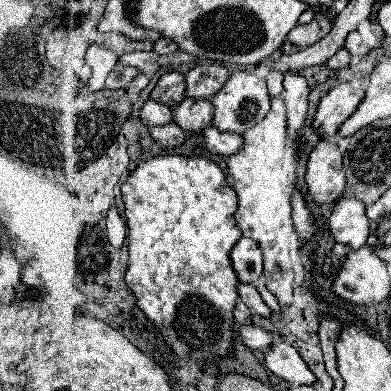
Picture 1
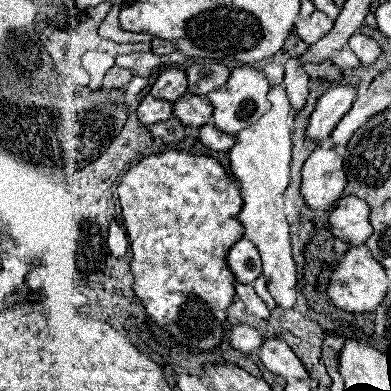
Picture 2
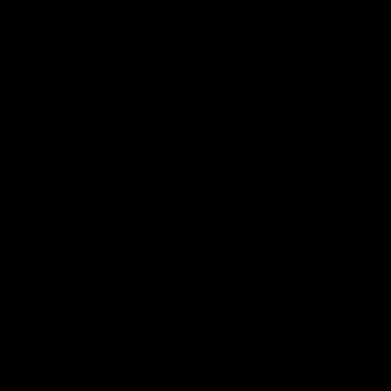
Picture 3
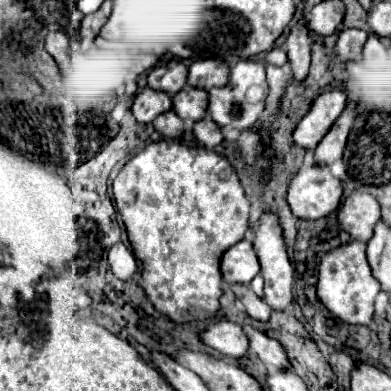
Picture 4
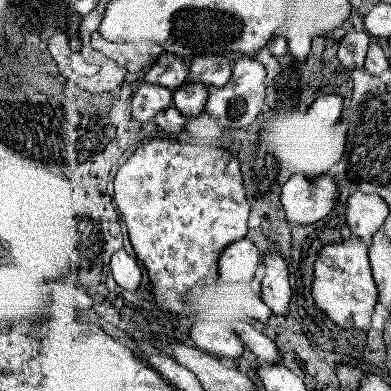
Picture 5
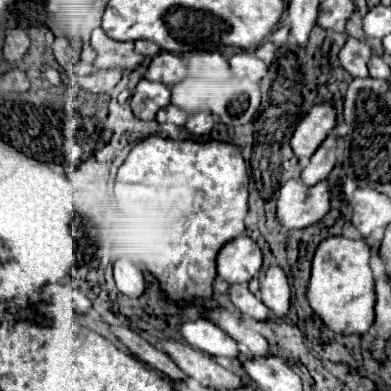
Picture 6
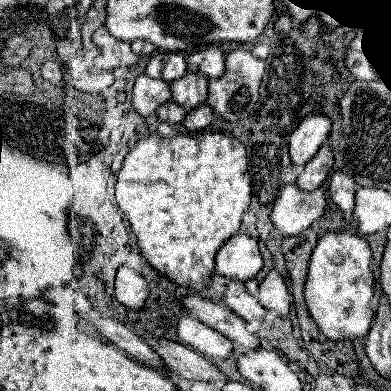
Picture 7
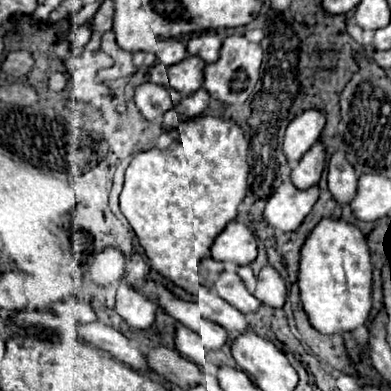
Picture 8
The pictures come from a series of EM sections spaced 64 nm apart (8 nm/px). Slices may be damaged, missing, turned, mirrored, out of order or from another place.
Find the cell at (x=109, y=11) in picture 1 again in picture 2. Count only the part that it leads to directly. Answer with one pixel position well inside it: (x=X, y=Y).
(x=110, y=28)

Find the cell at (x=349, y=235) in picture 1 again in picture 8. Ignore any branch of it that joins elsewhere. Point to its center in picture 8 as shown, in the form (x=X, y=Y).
(x=377, y=198)

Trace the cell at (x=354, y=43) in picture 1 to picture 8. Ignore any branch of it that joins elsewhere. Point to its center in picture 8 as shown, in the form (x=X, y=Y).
(x=387, y=59)

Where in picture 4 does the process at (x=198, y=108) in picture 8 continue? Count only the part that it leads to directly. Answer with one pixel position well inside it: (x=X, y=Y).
(x=209, y=135)

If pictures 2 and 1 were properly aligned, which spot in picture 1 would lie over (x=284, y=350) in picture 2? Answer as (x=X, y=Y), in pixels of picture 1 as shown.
(x=284, y=350)

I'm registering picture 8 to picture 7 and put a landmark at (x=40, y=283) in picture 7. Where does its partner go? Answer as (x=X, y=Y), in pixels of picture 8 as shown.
(x=42, y=294)

